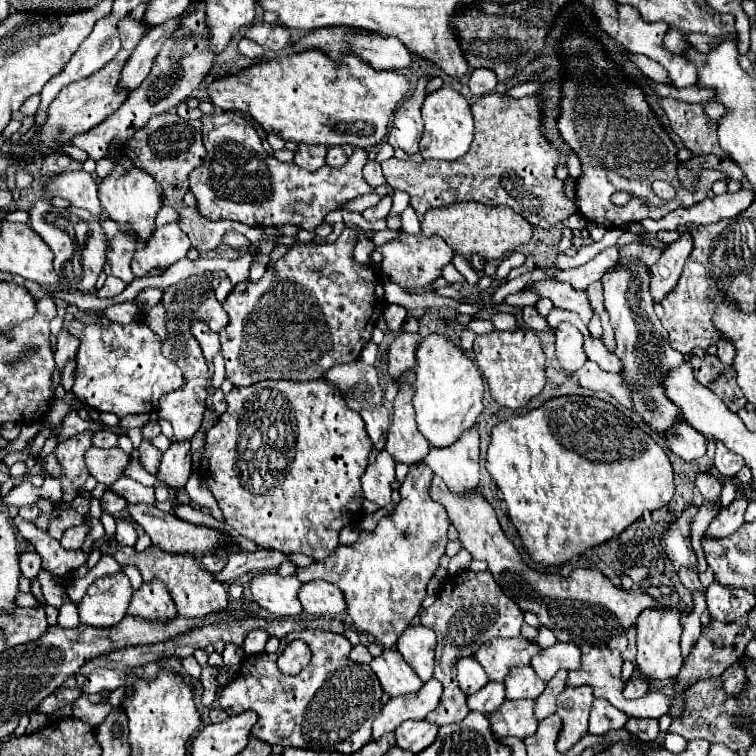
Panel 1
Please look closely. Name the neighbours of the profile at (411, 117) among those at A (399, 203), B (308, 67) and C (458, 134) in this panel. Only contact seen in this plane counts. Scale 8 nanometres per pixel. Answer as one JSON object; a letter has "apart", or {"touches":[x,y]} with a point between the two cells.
{"A":"apart","B":{"touches":[394,113]},"C":{"touches":[422,123]}}

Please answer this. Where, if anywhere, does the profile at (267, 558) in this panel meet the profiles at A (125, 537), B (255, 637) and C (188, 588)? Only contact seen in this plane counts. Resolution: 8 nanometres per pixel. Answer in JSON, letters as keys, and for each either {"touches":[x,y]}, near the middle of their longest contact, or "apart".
{"A":"apart","B":"apart","C":{"touches":[218,580]}}

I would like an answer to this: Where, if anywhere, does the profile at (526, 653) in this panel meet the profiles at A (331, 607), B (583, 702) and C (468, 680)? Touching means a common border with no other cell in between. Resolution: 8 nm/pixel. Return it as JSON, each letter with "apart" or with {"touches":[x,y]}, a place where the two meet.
{"A":"apart","B":"apart","C":{"touches":[482,667]}}

